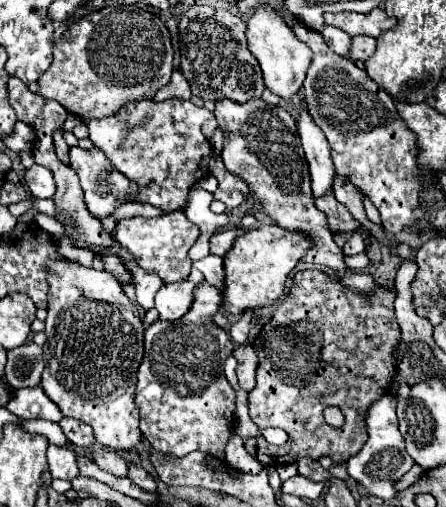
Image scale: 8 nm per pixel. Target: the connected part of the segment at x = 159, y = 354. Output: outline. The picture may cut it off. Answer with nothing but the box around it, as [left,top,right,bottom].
[136,282,236,458]

